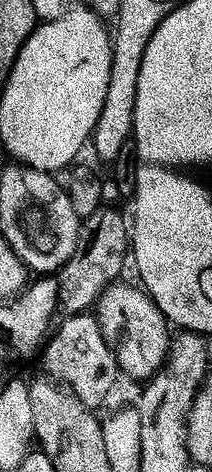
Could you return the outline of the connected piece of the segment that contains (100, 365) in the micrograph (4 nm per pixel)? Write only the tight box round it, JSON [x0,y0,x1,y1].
[42,311,116,407]

